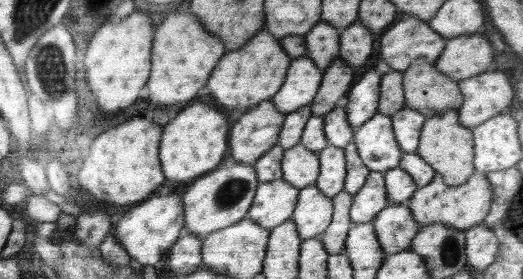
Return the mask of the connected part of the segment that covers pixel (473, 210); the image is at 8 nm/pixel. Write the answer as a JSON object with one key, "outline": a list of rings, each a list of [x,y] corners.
{"outline":[[[475,169],[466,183],[458,187],[448,187],[443,182],[443,177],[436,174],[428,185],[417,188],[407,203],[420,229],[431,223],[445,223],[454,229],[465,231],[483,223],[492,205],[494,191],[494,185],[491,185],[485,175],[483,171]]]}

